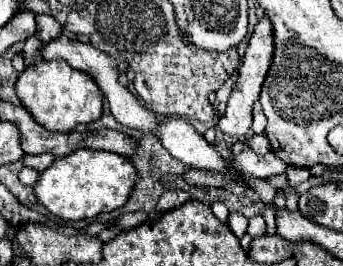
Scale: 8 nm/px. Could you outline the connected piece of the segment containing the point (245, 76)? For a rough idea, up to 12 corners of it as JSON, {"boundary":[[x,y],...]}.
{"boundary":[[263,16],[245,50],[219,128],[245,136],[273,60],[273,24]]}

